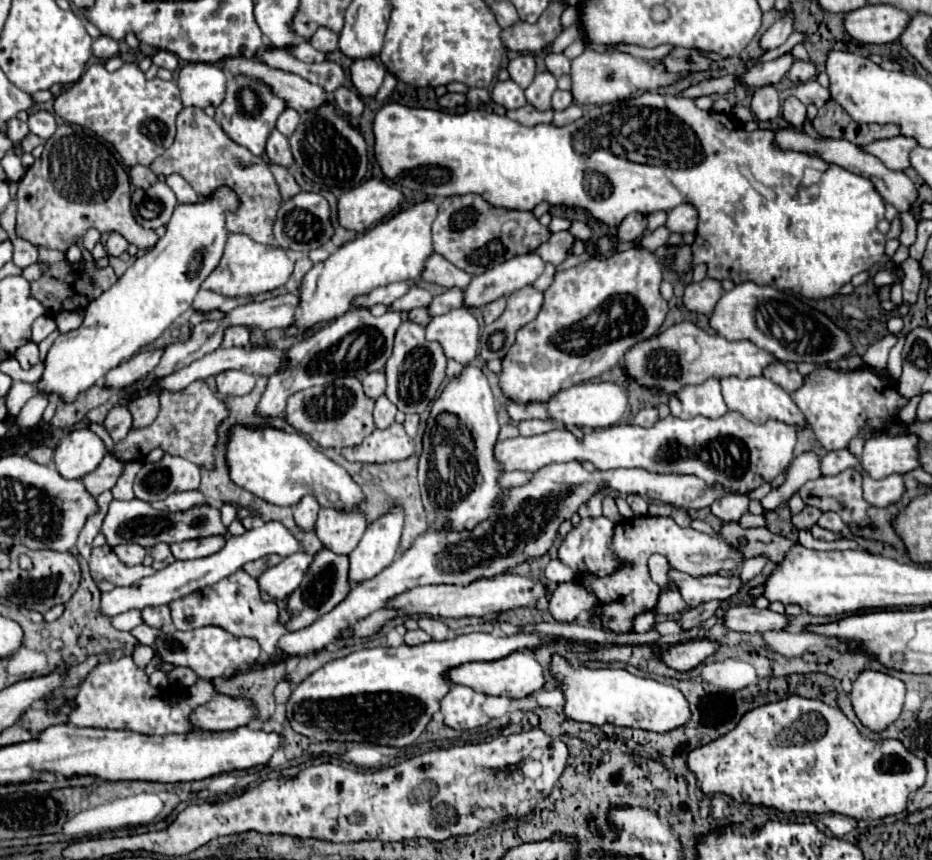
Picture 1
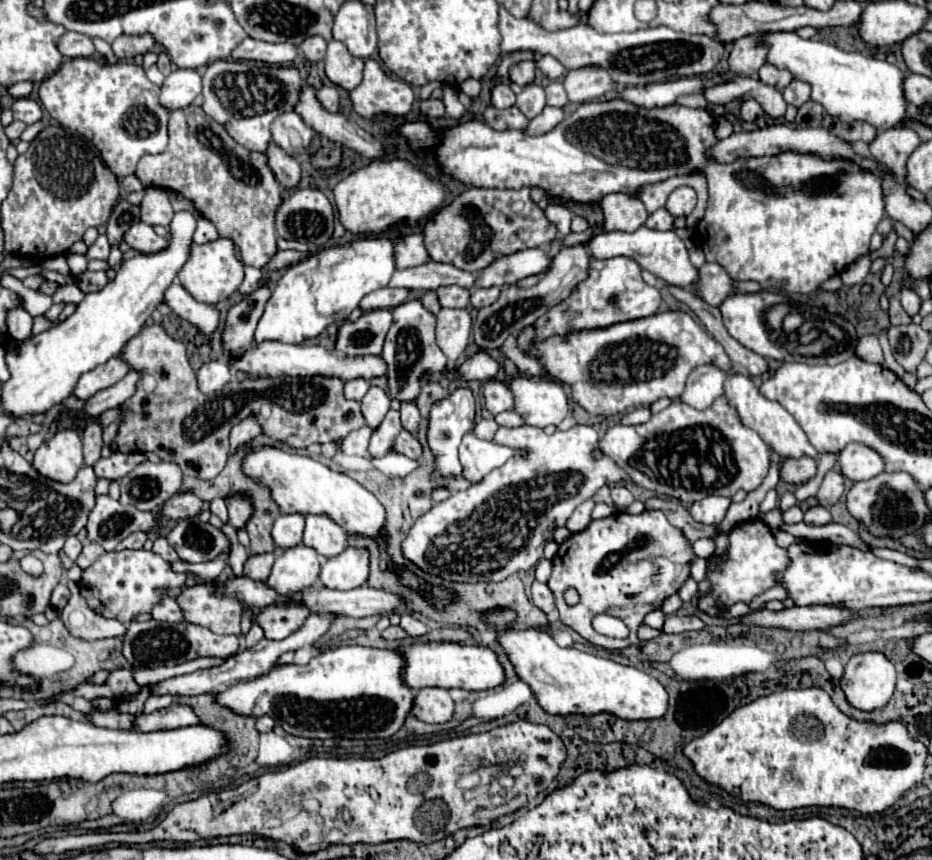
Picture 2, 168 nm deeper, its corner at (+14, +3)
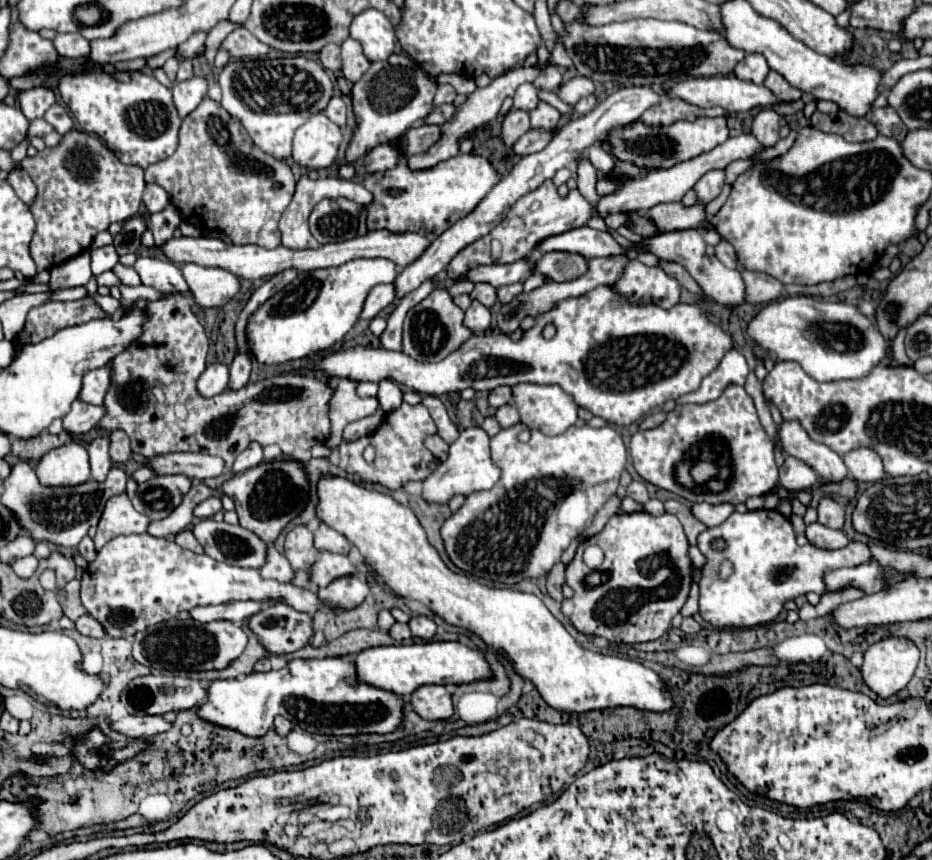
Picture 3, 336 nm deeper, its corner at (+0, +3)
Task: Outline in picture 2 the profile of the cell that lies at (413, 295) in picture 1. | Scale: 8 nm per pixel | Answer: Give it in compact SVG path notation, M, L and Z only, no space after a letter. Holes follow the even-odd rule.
M382 287L378 291L372 291L370 295L366 295L360 301L360 309L362 311L374 311L374 309L394 309L400 303L404 303L408 299L408 291L406 289L392 289L392 287Z

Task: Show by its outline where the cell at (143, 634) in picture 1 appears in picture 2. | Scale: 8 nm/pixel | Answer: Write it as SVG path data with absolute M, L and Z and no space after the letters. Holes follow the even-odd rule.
M68 581L68 589L72 591L72 597L62 611L62 621L74 637L92 641L92 639L120 637L126 633L126 625L114 623L114 619L102 619L102 615L94 615L94 611L86 607L82 595L78 595L78 585L74 581Z

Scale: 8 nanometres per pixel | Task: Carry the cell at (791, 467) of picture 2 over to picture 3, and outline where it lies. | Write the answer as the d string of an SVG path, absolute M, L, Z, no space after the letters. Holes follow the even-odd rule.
M786 457L784 465L780 467L780 487L788 489L788 491L804 491L804 489L812 489L814 483L818 481L816 471L812 471L812 467L808 467L804 461L796 459L796 457Z

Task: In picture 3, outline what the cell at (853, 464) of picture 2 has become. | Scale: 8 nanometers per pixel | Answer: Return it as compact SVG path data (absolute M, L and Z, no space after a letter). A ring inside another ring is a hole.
M860 447L860 449L846 453L844 463L856 481L876 483L876 481L884 479L884 475L886 475L880 455L876 455L876 451L868 449L868 447Z

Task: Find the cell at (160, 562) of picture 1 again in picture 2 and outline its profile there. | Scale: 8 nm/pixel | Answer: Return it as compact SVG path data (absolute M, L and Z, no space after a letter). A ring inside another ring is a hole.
M158 537L158 539L154 541L152 551L158 551L158 555L162 555L166 561L176 561L176 559L180 559L178 553L174 551L174 547L168 543L166 537Z

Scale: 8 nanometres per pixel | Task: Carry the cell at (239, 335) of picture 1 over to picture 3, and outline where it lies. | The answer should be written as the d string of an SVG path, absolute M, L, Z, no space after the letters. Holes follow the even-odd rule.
M138 257L134 269L144 285L156 287L166 295L174 295L176 291L180 291L180 295L188 295L188 297L192 295L188 283L182 277L182 271L170 261L162 261L154 257Z

